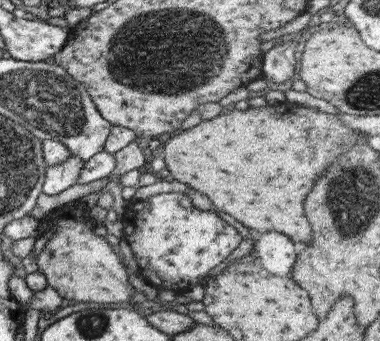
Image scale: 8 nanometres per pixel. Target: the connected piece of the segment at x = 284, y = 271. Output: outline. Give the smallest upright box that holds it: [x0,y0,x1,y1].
[256,233,296,277]

